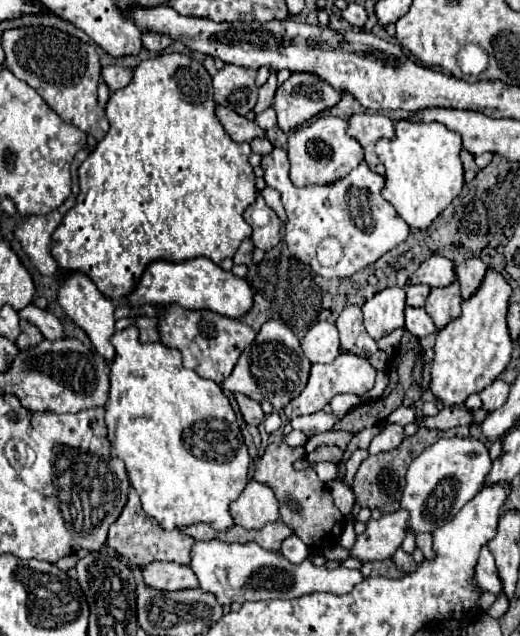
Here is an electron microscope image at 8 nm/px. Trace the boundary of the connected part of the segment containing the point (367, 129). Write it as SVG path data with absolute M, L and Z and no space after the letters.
M361 113L361 115L353 115L349 119L349 129L347 129L347 135L357 139L365 151L365 161L369 165L371 171L383 175L385 169L383 169L383 163L377 159L375 155L375 143L377 139L381 137L393 137L395 131L393 131L393 121L381 113L373 113L373 115L367 115L367 113Z

